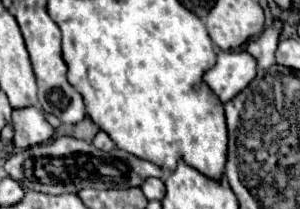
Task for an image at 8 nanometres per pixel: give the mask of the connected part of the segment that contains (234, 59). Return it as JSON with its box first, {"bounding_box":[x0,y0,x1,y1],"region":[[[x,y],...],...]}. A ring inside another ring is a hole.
{"bounding_box":[204,51,256,103],"region":[[[222,51],[216,65],[204,73],[204,81],[226,103],[256,77],[256,71],[256,59],[248,51]]]}

